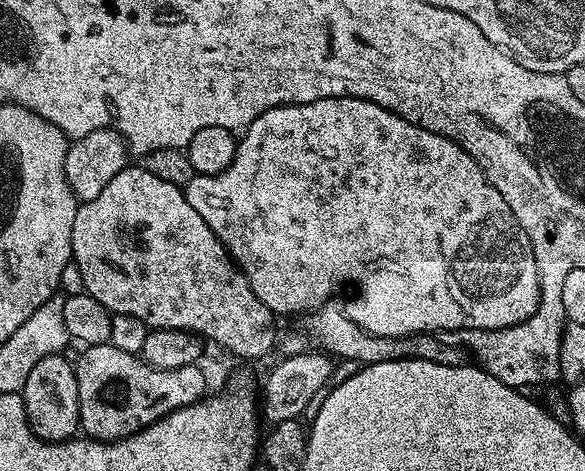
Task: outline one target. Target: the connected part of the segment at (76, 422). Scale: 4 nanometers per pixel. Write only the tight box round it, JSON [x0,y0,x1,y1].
[19,354,81,444]

